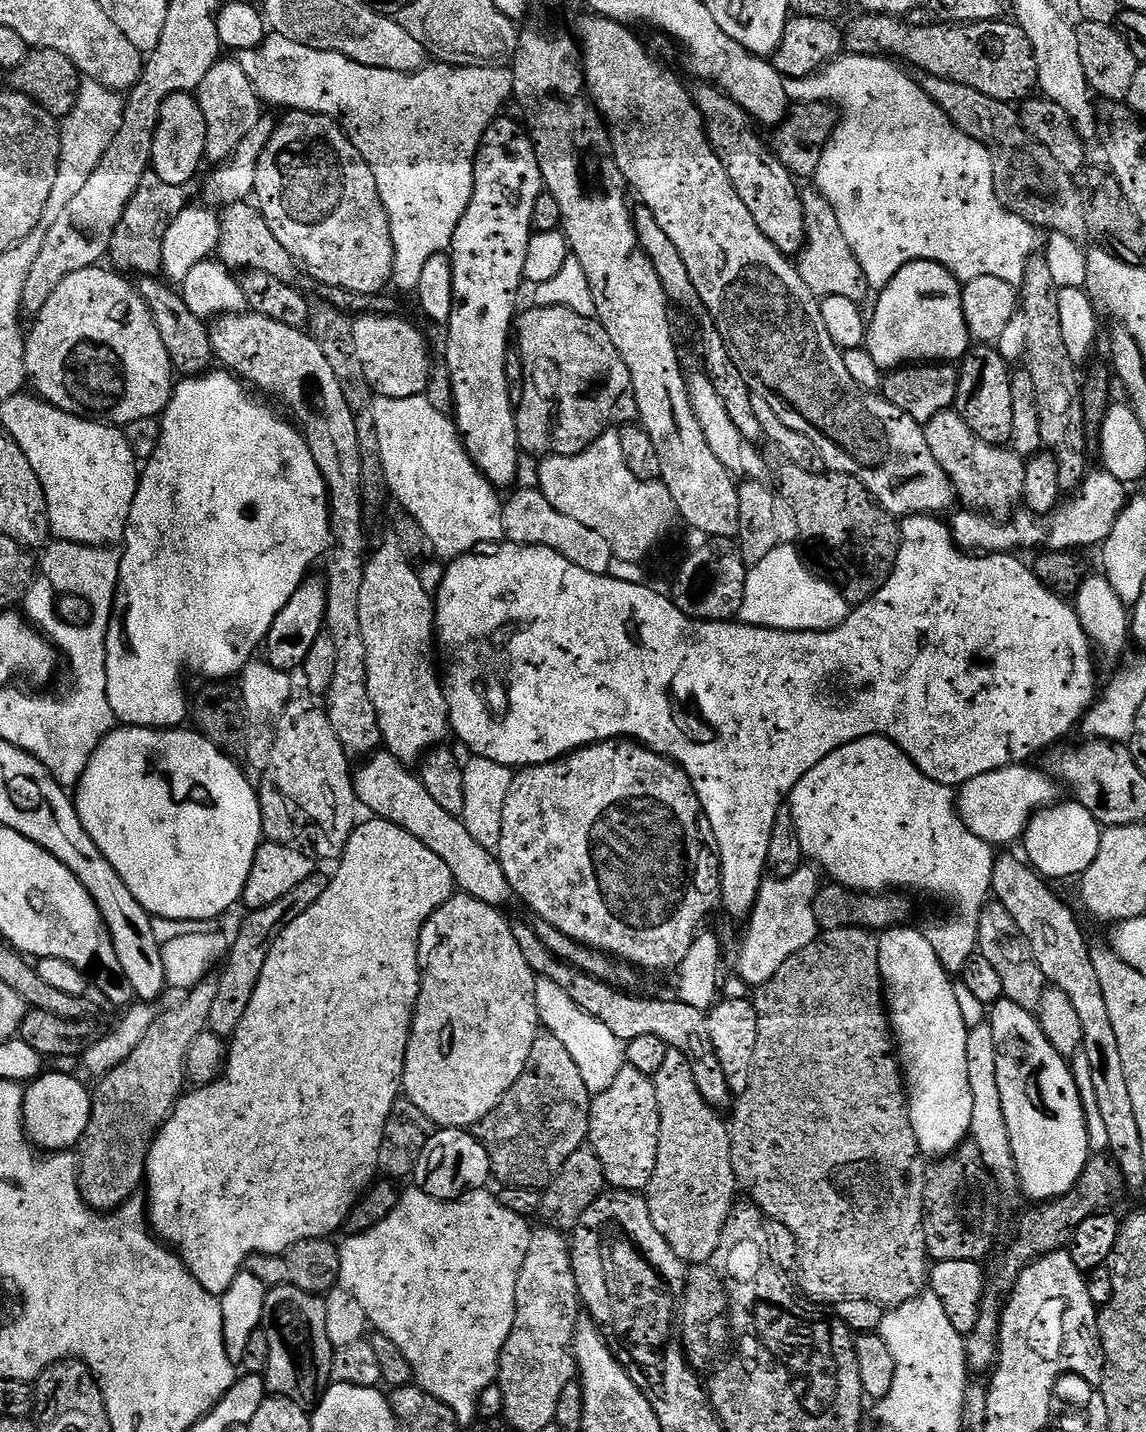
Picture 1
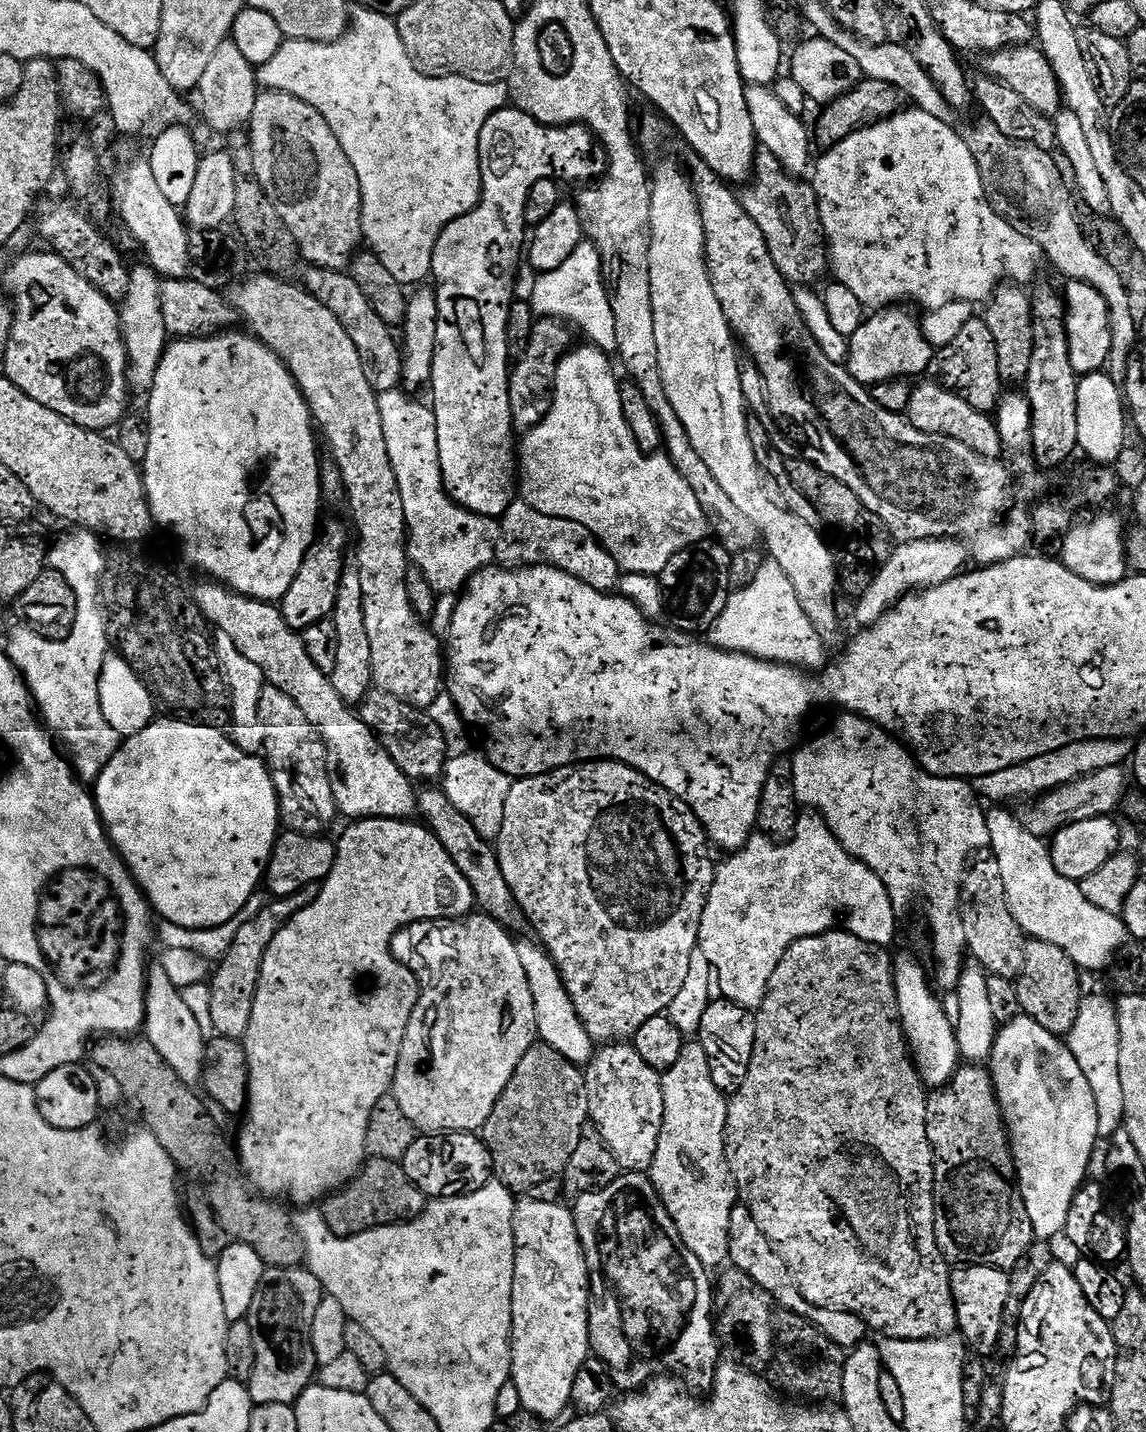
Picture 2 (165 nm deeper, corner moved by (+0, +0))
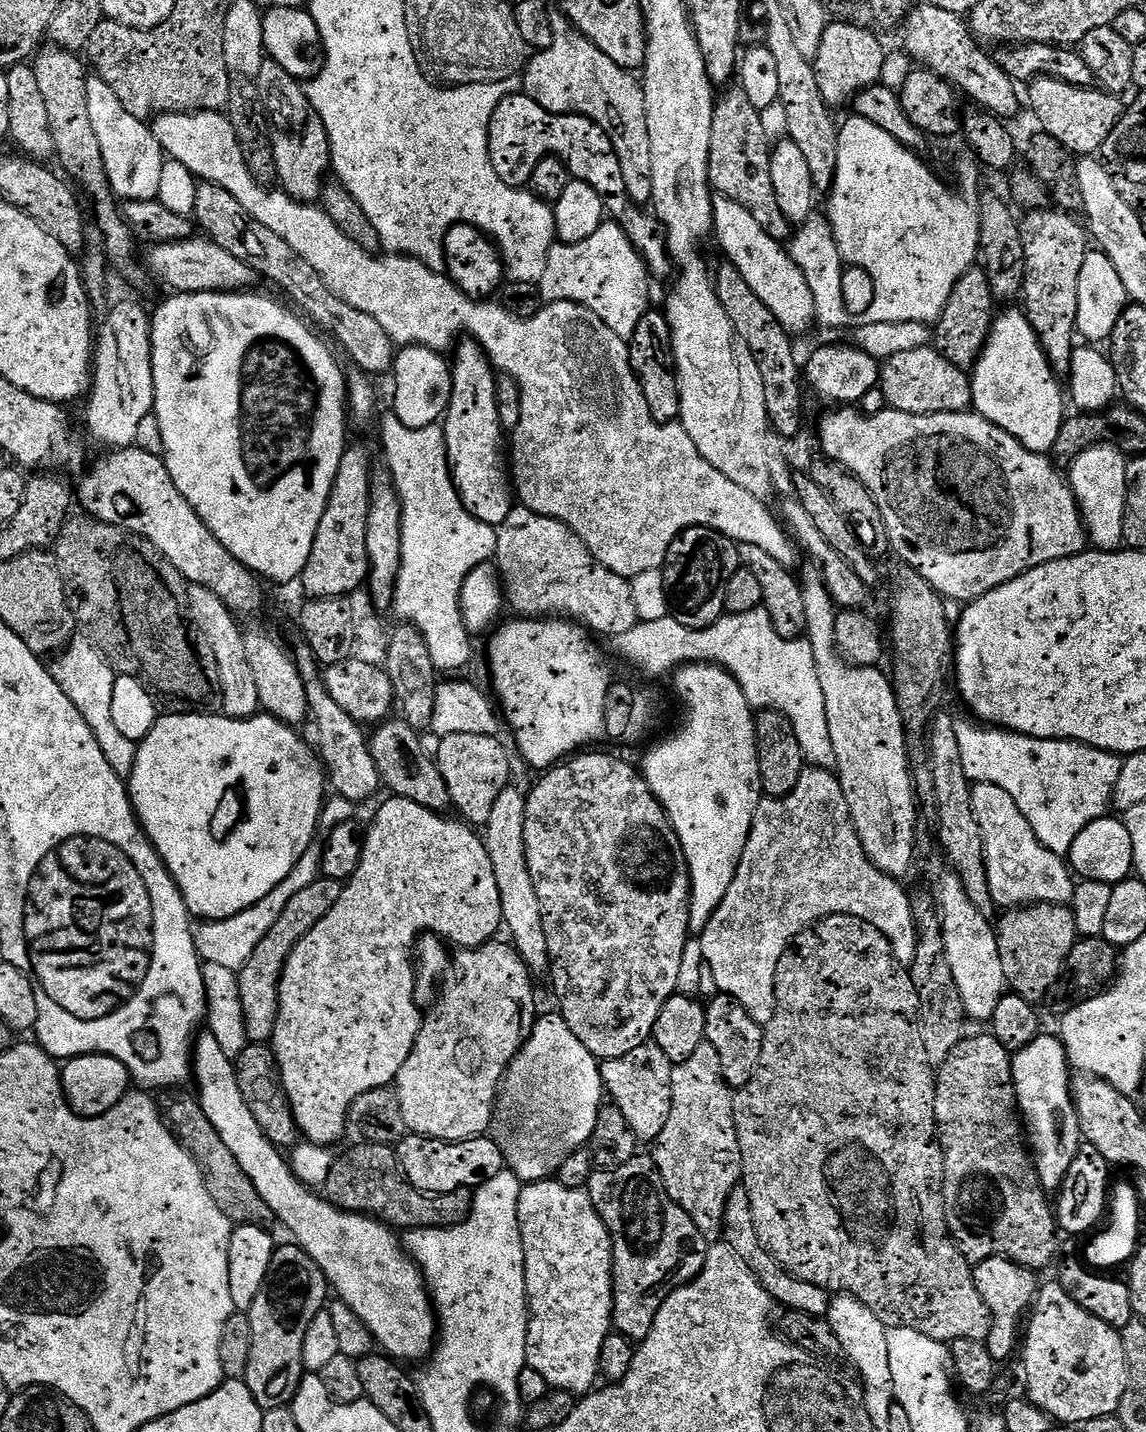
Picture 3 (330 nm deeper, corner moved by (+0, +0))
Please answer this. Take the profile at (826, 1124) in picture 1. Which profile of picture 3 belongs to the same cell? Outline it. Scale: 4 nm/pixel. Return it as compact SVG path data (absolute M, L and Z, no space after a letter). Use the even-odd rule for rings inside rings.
M827 916L824 920L817 920L815 924L804 929L792 939L788 949L782 954L778 962L776 971L776 1017L769 1022L764 1028L764 1045L762 1054L758 1058L758 1066L746 1082L733 1095L733 1116L736 1123L738 1142L741 1143L741 1154L744 1159L744 1175L742 1187L750 1194L750 1206L754 1214L754 1230L758 1230L760 1244L766 1251L772 1255L780 1264L785 1272L797 1276L799 1280L810 1282L819 1288L826 1288L833 1293L844 1293L850 1296L856 1296L874 1312L874 1316L884 1324L886 1328L902 1328L917 1330L920 1334L925 1334L928 1338L934 1338L935 1341L942 1341L951 1344L958 1338L970 1338L971 1341L987 1341L992 1319L989 1316L989 1307L980 1300L977 1287L973 1282L973 1265L964 1258L959 1248L948 1233L947 1220L944 1217L944 1200L943 1200L943 1180L944 1180L944 1154L943 1150L937 1143L936 1135L936 1115L934 1114L934 1098L936 1095L936 1078L934 1075L933 1065L929 1064L926 1058L926 1046L922 1042L920 1033L920 999L916 993L916 987L912 981L909 969L900 965L898 957L892 953L892 944L888 941L889 937L877 930L875 924L866 922L857 916ZM960 1294L962 1298L962 1314L956 1314L955 1297Z

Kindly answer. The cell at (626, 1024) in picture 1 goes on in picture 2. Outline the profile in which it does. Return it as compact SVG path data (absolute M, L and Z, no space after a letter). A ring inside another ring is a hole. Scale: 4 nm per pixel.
M428 786L428 788L423 791L421 789L417 795L417 807L421 817L425 819L429 831L435 833L442 846L450 854L451 860L468 882L470 882L473 901L477 904L479 911L483 915L488 915L495 918L499 924L503 925L509 931L516 932L517 929L522 925L525 925L524 912L521 910L515 896L513 896L513 891L510 890L509 883L506 882L505 875L502 874L501 864L498 862L496 849L491 844L491 841L484 840L476 830L474 830L473 823L470 822L468 818L454 804L450 801L450 798L443 789L438 786Z

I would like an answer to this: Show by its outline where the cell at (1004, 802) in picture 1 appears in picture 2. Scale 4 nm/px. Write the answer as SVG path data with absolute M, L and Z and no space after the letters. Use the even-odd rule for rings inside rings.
M1110 766L1080 776L1076 780L1070 781L1069 784L1061 784L1060 787L1046 792L1035 802L1029 803L1032 805L1022 812L1023 822L1030 830L1030 834L1041 838L1051 838L1068 824L1086 822L1090 818L1099 816L1112 816L1115 808L1117 811L1121 807L1126 793L1129 791L1128 780L1130 784L1129 773L1121 766Z

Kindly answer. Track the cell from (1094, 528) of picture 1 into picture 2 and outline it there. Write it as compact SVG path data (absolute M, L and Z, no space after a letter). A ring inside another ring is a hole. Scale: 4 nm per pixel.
M930 537L928 540L897 543L869 588L855 601L857 622L860 626L878 622L900 601L900 597L907 596L913 590L933 588L935 584L941 584L961 575L965 567L964 559L967 561L969 556L967 547L957 539Z

